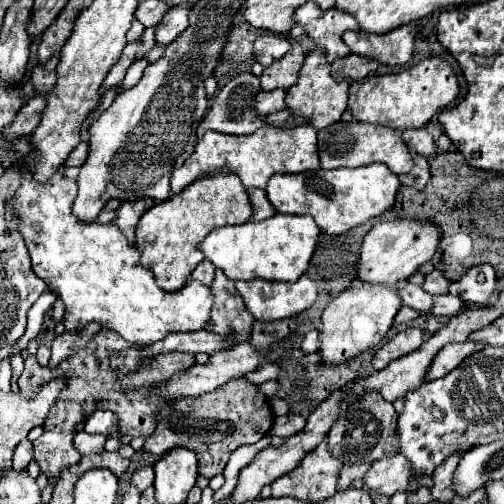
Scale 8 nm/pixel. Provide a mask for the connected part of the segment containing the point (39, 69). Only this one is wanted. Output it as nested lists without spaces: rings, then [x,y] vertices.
[[[54,54],[44,66],[36,66],[31,74],[31,82],[38,94],[48,95],[56,83],[56,66],[59,54]]]

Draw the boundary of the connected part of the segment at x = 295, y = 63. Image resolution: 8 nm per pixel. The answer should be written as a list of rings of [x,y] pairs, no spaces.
[[[294,42],[292,48],[290,48],[290,52],[284,58],[276,60],[272,66],[268,66],[264,70],[264,74],[260,78],[262,90],[266,90],[266,92],[276,90],[276,88],[288,90],[296,82],[296,78],[298,78],[298,72],[302,68],[304,56],[306,54],[304,54],[302,46],[298,42]]]

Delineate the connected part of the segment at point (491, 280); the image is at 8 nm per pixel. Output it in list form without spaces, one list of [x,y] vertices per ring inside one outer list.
[[[478,264],[468,268],[460,280],[450,282],[450,294],[465,303],[488,304],[494,296],[496,272],[490,264]]]

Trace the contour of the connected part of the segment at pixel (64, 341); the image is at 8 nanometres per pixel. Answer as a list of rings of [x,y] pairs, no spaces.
[[[88,324],[84,334],[70,334],[70,332],[64,332],[62,336],[54,338],[54,344],[52,344],[52,358],[50,358],[50,364],[52,368],[56,368],[62,360],[70,358],[70,354],[74,354],[76,350],[84,348],[88,344],[88,338],[92,338],[100,328],[98,324]]]

